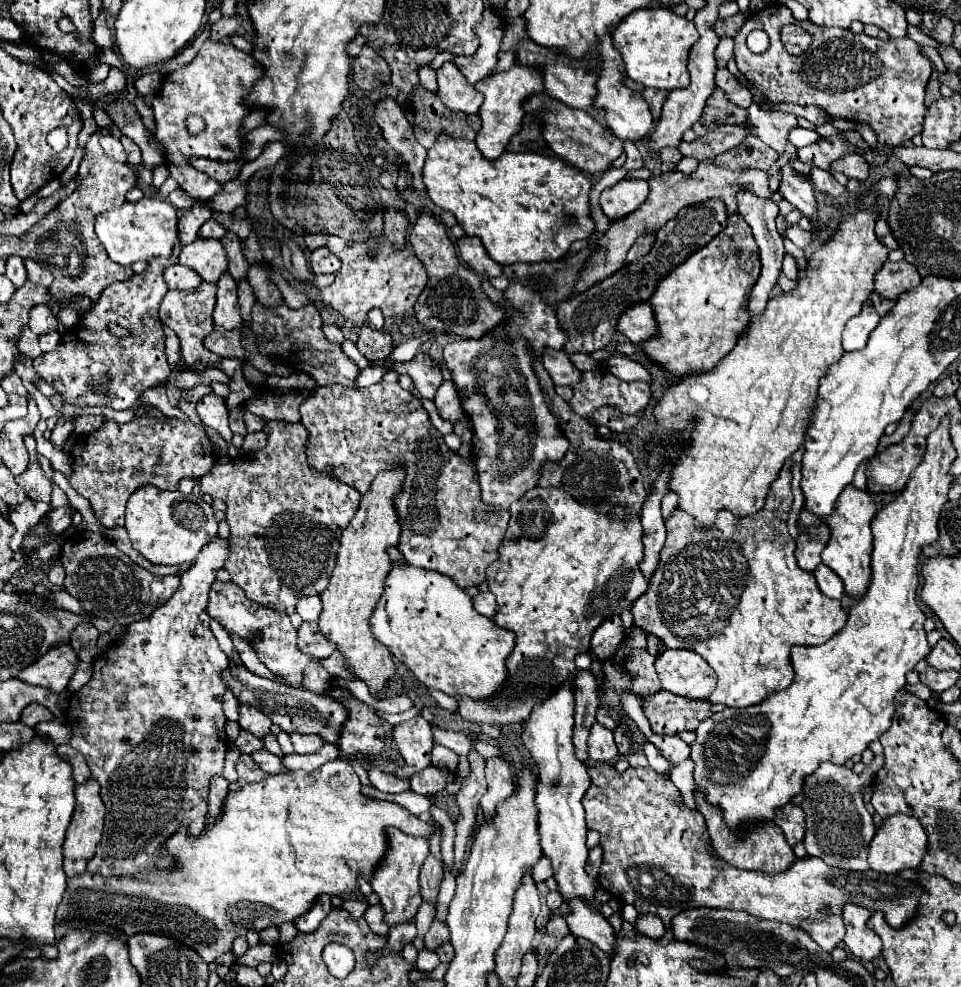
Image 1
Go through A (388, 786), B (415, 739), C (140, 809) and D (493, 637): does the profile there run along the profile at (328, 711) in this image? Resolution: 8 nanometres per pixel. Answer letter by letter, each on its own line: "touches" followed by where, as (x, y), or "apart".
A: apart
B: apart
C: touches (221, 677)
D: apart

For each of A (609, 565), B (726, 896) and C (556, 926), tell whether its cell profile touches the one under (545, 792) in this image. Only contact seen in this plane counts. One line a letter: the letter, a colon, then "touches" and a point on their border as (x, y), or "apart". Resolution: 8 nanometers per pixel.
A: touches (545, 698)
B: touches (584, 796)
C: touches (566, 924)

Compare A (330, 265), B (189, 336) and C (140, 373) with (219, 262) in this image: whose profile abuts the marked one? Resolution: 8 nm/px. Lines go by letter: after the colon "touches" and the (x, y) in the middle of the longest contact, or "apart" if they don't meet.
A: apart
B: touches (209, 282)
C: touches (181, 249)

